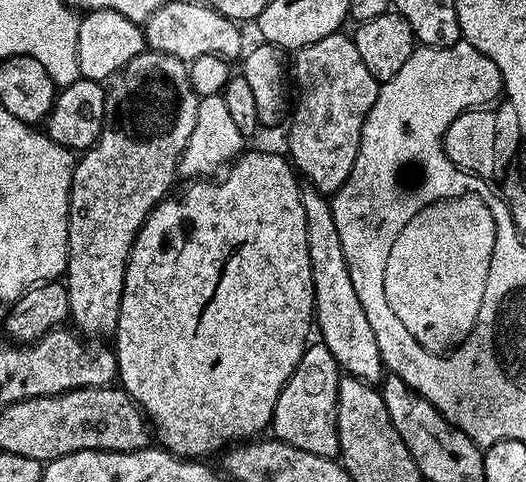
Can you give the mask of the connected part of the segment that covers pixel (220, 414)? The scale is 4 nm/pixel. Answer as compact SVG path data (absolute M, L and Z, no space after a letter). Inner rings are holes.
M246 151L225 170L226 177L191 180L187 184L190 186L179 197L167 196L150 212L150 217L142 224L134 240L124 275L120 319L112 337L115 341L112 348L118 355L117 380L146 414L157 444L177 457L210 459L213 453L221 454L231 443L257 438L261 434L258 432L273 422L276 399L280 399L280 391L297 369L308 344L306 336L312 333L315 324L314 288L312 263L308 259L308 231L304 223L303 186L293 164L283 154L282 157L278 153Z

